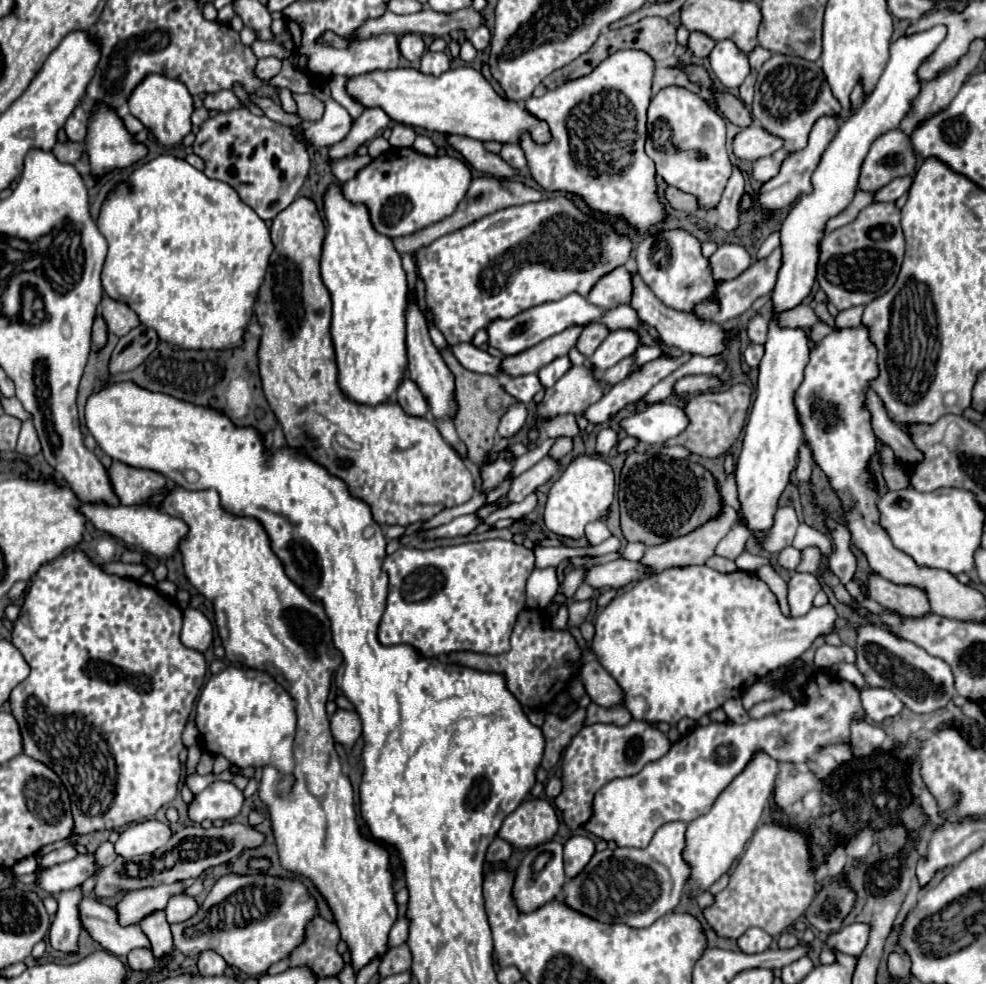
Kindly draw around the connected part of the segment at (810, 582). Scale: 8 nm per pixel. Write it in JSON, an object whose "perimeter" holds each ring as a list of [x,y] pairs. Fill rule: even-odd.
{"perimeter":[[[795,572],[789,580],[789,608],[791,616],[803,616],[811,610],[815,594],[821,590],[821,582],[815,574]]]}

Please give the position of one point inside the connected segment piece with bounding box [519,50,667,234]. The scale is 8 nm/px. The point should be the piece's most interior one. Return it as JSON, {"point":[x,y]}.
{"point":[592,112]}

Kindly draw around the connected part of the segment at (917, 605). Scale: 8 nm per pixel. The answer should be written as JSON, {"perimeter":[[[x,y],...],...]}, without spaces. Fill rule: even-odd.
{"perimeter":[[[877,574],[869,578],[869,598],[877,600],[883,608],[895,610],[905,616],[923,616],[925,612],[929,612],[929,600],[925,592],[913,586],[893,584]]]}

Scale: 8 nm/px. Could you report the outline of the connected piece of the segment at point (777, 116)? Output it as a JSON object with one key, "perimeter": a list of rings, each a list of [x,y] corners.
{"perimeter":[[[773,54],[759,70],[751,114],[769,134],[785,140],[793,150],[803,150],[807,146],[809,132],[821,116],[839,116],[841,112],[843,108],[833,96],[819,62]]]}

